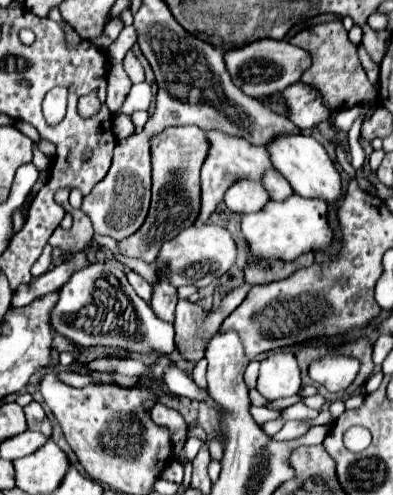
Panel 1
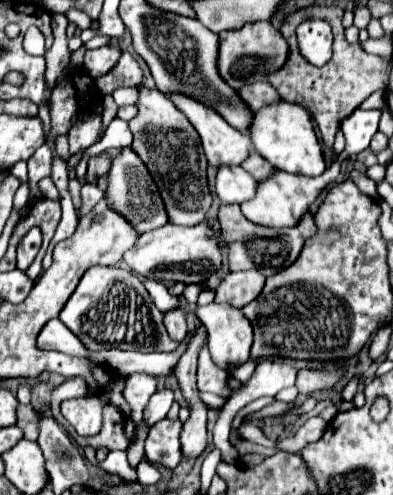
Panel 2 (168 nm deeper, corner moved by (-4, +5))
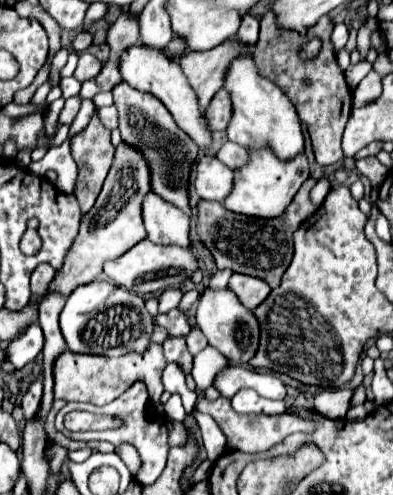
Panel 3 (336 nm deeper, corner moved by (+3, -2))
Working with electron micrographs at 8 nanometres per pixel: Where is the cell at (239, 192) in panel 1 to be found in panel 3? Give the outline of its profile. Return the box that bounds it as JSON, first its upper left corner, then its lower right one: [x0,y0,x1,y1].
[195,156,233,202]

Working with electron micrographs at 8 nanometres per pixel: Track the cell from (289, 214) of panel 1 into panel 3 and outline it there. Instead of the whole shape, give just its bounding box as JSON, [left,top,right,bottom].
[223,148,309,218]

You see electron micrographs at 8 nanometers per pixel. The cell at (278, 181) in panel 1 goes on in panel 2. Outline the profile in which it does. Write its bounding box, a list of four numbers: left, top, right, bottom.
[242,153,276,181]

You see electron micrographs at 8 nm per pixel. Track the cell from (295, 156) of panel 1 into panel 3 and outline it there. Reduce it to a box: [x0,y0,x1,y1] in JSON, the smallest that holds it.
[223,54,303,160]

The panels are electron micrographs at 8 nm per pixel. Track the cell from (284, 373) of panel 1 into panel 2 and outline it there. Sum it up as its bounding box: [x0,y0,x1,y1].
[212,359,298,463]

